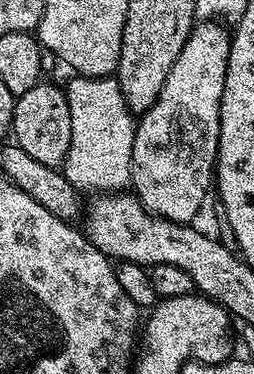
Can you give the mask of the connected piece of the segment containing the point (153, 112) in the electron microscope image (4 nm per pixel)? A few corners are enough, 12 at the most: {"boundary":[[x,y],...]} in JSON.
{"boundary":[[193,25],[136,122],[131,193],[191,223],[214,186],[232,47]]}

